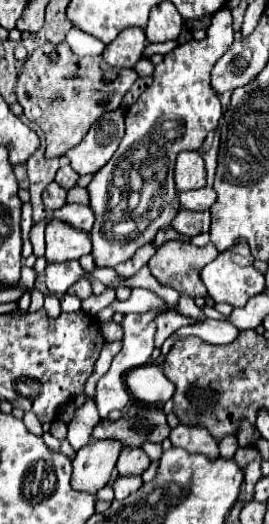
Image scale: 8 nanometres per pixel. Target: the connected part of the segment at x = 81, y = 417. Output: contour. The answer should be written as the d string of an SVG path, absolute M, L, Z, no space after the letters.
M88 400L76 408L76 414L72 418L72 422L68 424L68 442L72 444L74 450L80 450L82 446L90 444L90 434L94 424L100 422L100 414L96 410L94 400Z

